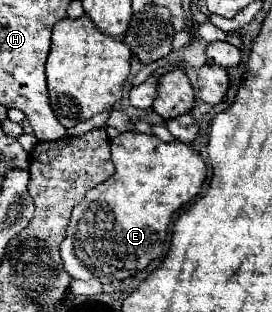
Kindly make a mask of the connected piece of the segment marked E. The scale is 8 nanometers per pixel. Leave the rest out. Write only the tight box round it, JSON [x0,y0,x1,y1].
[60,131,206,283]

